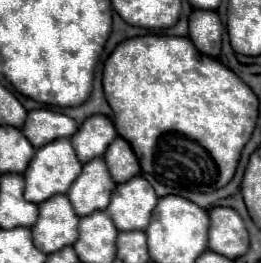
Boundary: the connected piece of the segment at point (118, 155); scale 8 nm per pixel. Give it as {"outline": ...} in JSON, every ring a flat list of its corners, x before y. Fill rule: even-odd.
{"outline":[[117,136,115,142,111,142,103,158,107,162,107,168,111,170,111,178,115,178,117,184,127,182,127,178,133,178,135,174,141,174,141,168,131,150,131,144,121,136]]}

